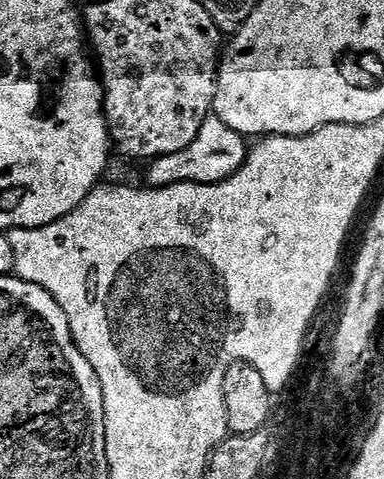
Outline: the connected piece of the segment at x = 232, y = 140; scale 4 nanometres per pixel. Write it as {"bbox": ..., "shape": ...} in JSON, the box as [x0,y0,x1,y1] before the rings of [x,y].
{"bbox":[148,115,250,187],"shape":[[[211,115],[203,123],[199,135],[183,151],[156,158],[149,169],[148,184],[153,187],[174,185],[180,181],[194,181],[200,185],[214,185],[225,181],[245,165],[250,146],[236,128],[224,117]]]}

